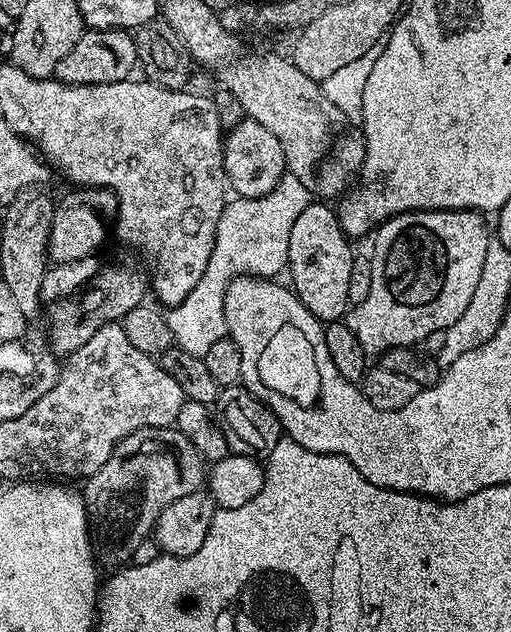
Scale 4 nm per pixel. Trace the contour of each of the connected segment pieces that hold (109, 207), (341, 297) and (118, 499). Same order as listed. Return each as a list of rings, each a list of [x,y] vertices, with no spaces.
[[[80,186],[55,201],[48,239],[48,254],[56,264],[69,264],[99,253],[116,219],[116,193],[110,188]]]
[[[310,202],[302,214],[294,222],[294,230],[290,230],[290,250],[288,251],[288,267],[290,287],[296,297],[321,322],[340,322],[345,319],[350,305],[350,270],[354,259],[354,251],[350,245],[350,237],[340,225],[340,217],[328,208],[324,202]]]
[[[175,427],[171,428],[139,428],[134,434],[130,434],[126,438],[122,438],[117,444],[116,449],[112,451],[112,457],[102,466],[102,470],[95,472],[93,476],[87,477],[85,488],[82,488],[84,497],[84,508],[88,511],[88,527],[90,535],[94,541],[95,551],[98,553],[99,559],[109,564],[109,569],[116,570],[121,566],[127,565],[131,561],[134,550],[138,550],[138,546],[143,540],[149,539],[153,535],[158,518],[162,514],[162,510],[166,510],[166,506],[170,506],[170,502],[174,502],[178,498],[182,498],[191,492],[199,492],[206,484],[206,461],[204,457],[198,454],[198,450],[194,450],[194,446],[184,435],[177,432]]]

